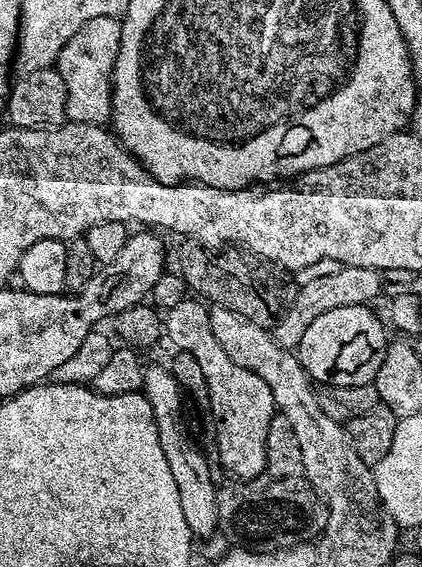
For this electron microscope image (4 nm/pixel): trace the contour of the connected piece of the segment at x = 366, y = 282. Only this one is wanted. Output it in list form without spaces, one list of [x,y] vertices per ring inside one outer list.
[[[354,265],[345,266],[345,270],[336,275],[327,275],[326,278],[302,284],[297,300],[280,314],[279,320],[272,326],[273,337],[284,349],[296,350],[300,346],[303,335],[311,327],[311,323],[319,319],[319,315],[327,311],[344,311],[352,305],[368,306],[369,301],[375,300],[380,295],[381,285],[383,286],[383,277],[378,270]]]

